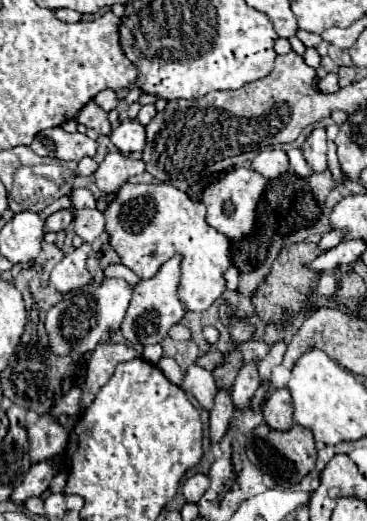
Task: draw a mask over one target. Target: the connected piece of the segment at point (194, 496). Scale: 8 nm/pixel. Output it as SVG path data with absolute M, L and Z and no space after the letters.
M196 473L192 479L186 479L186 483L184 483L184 487L182 487L182 493L184 493L186 501L198 503L198 499L206 493L208 485L210 485L208 475L204 475L204 473Z

